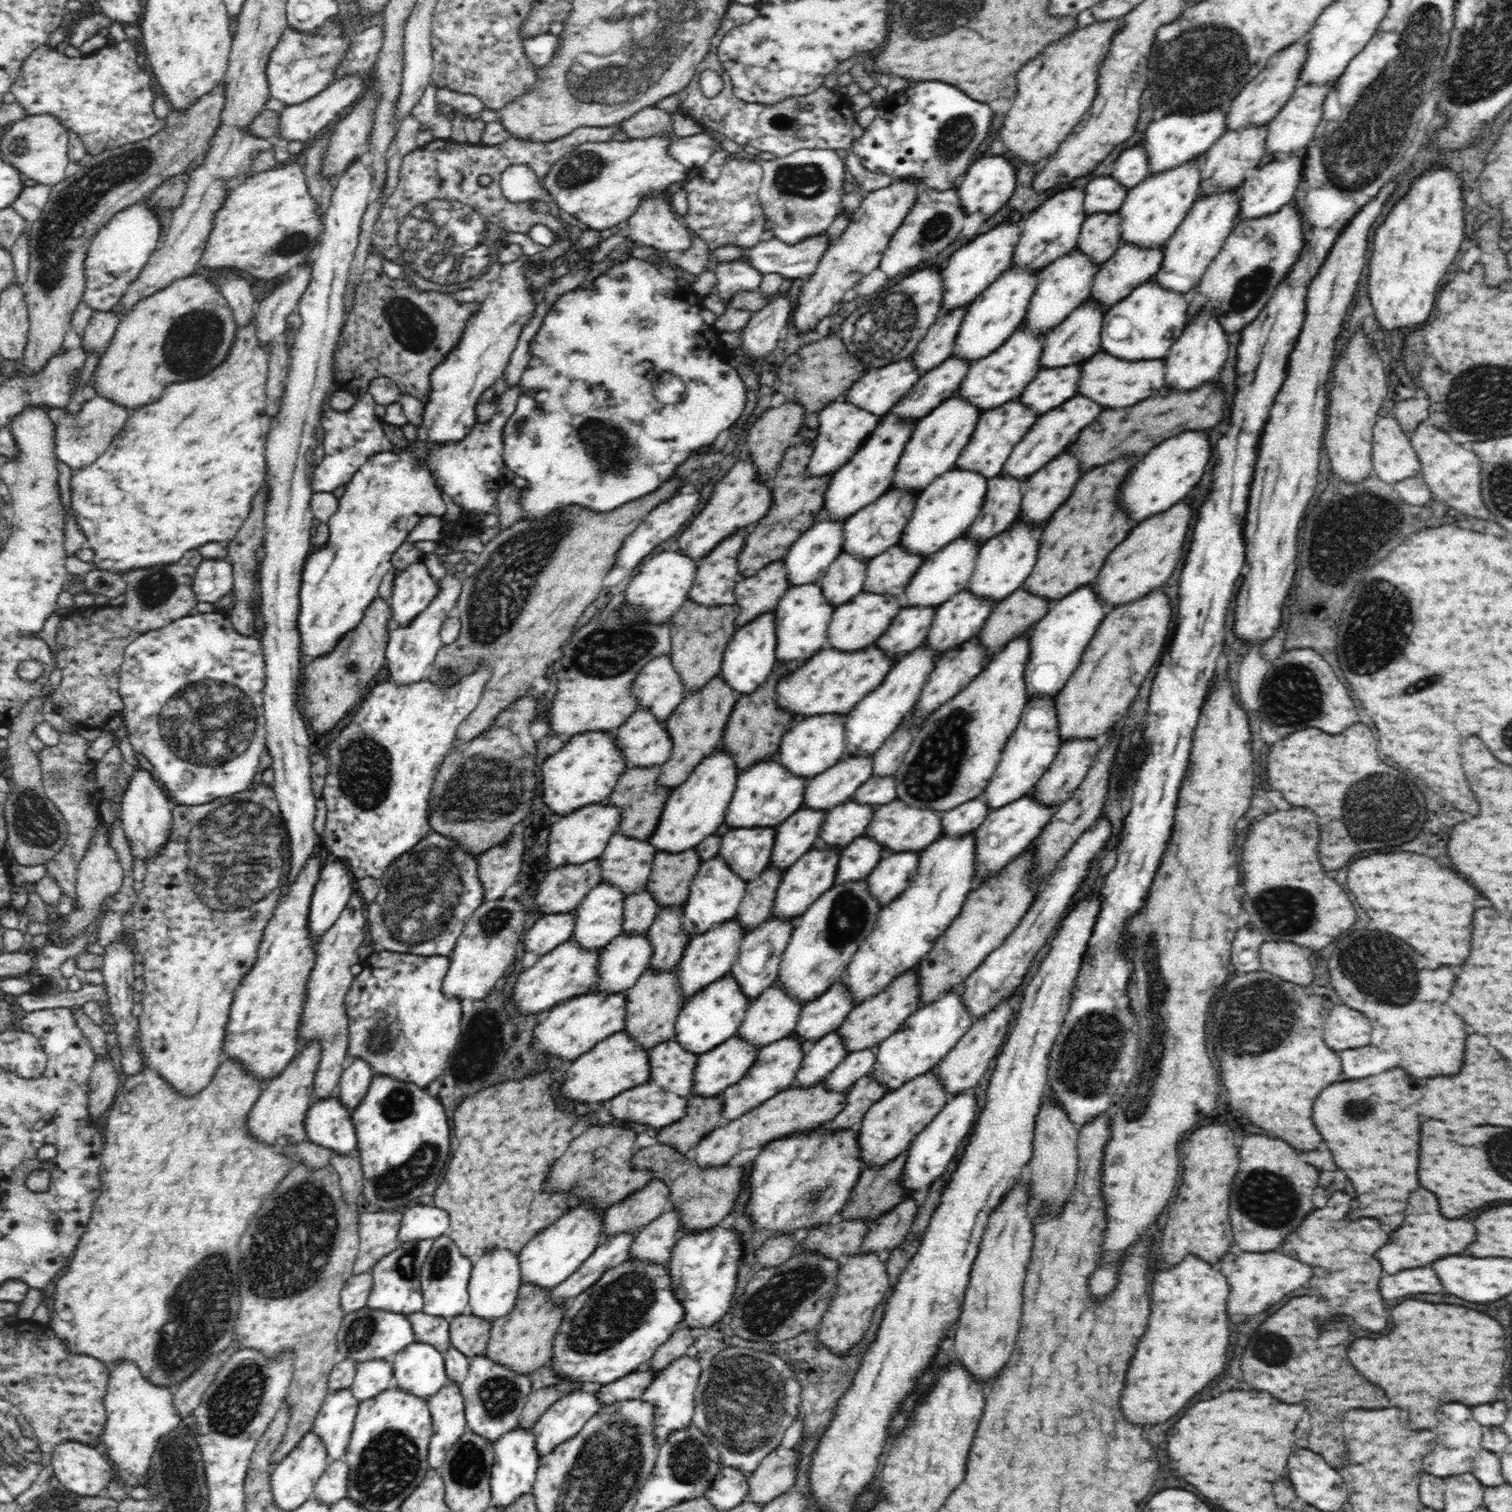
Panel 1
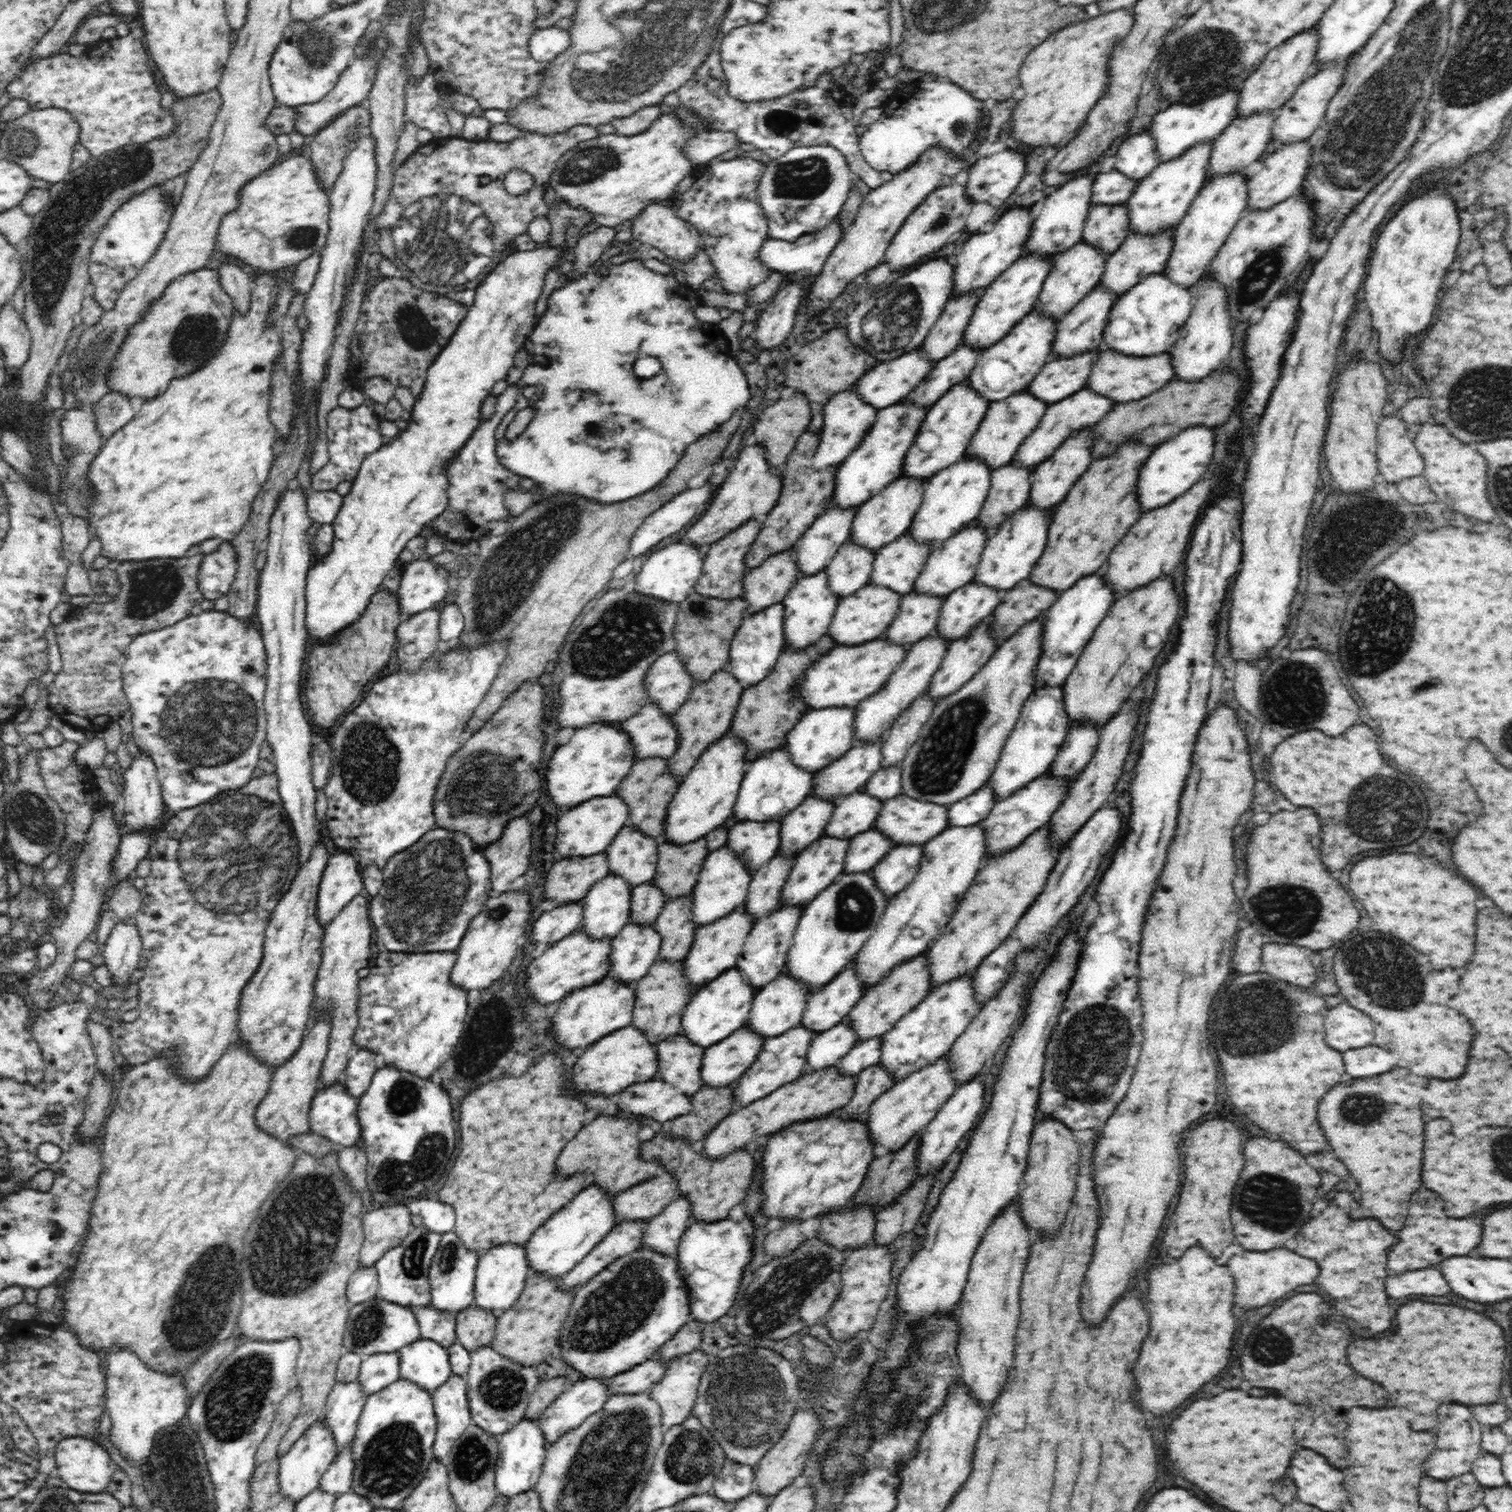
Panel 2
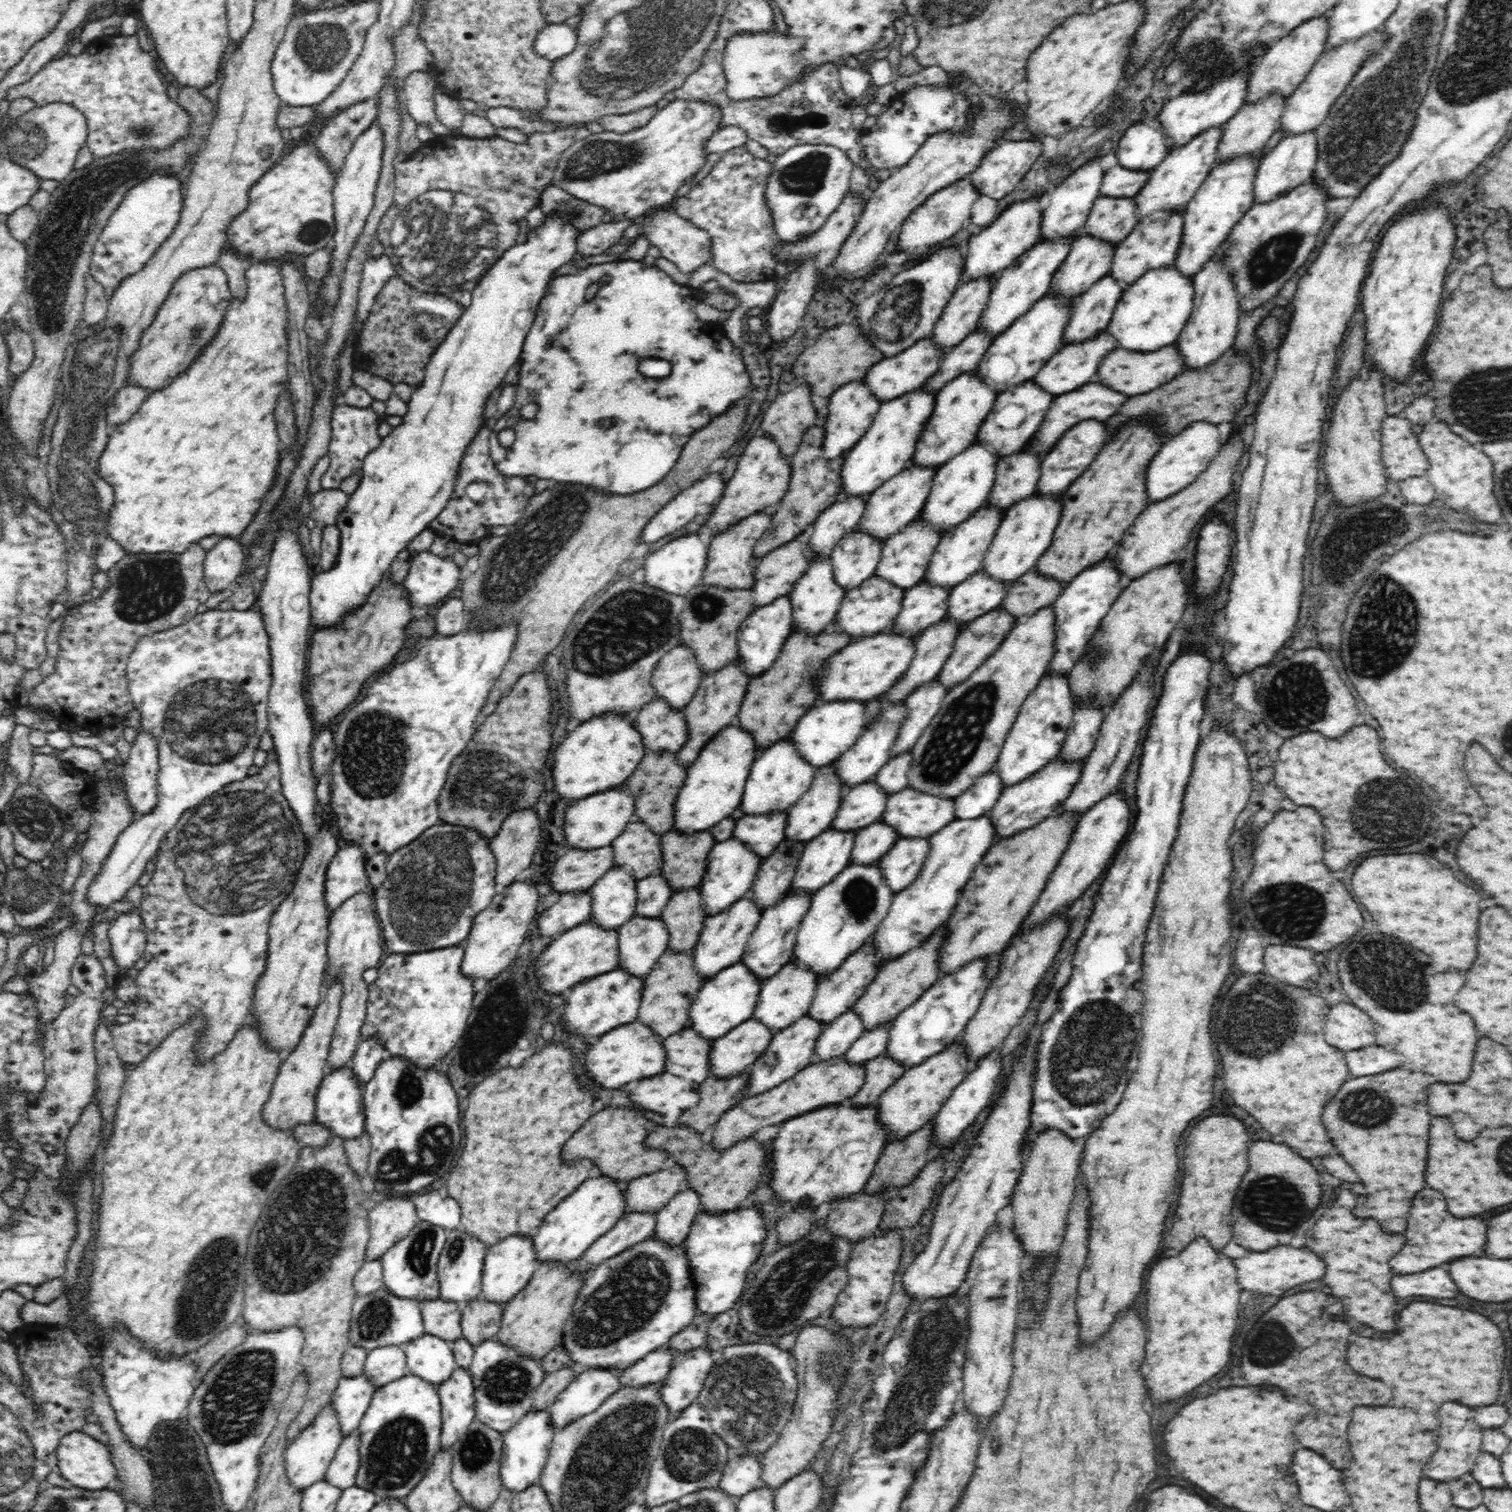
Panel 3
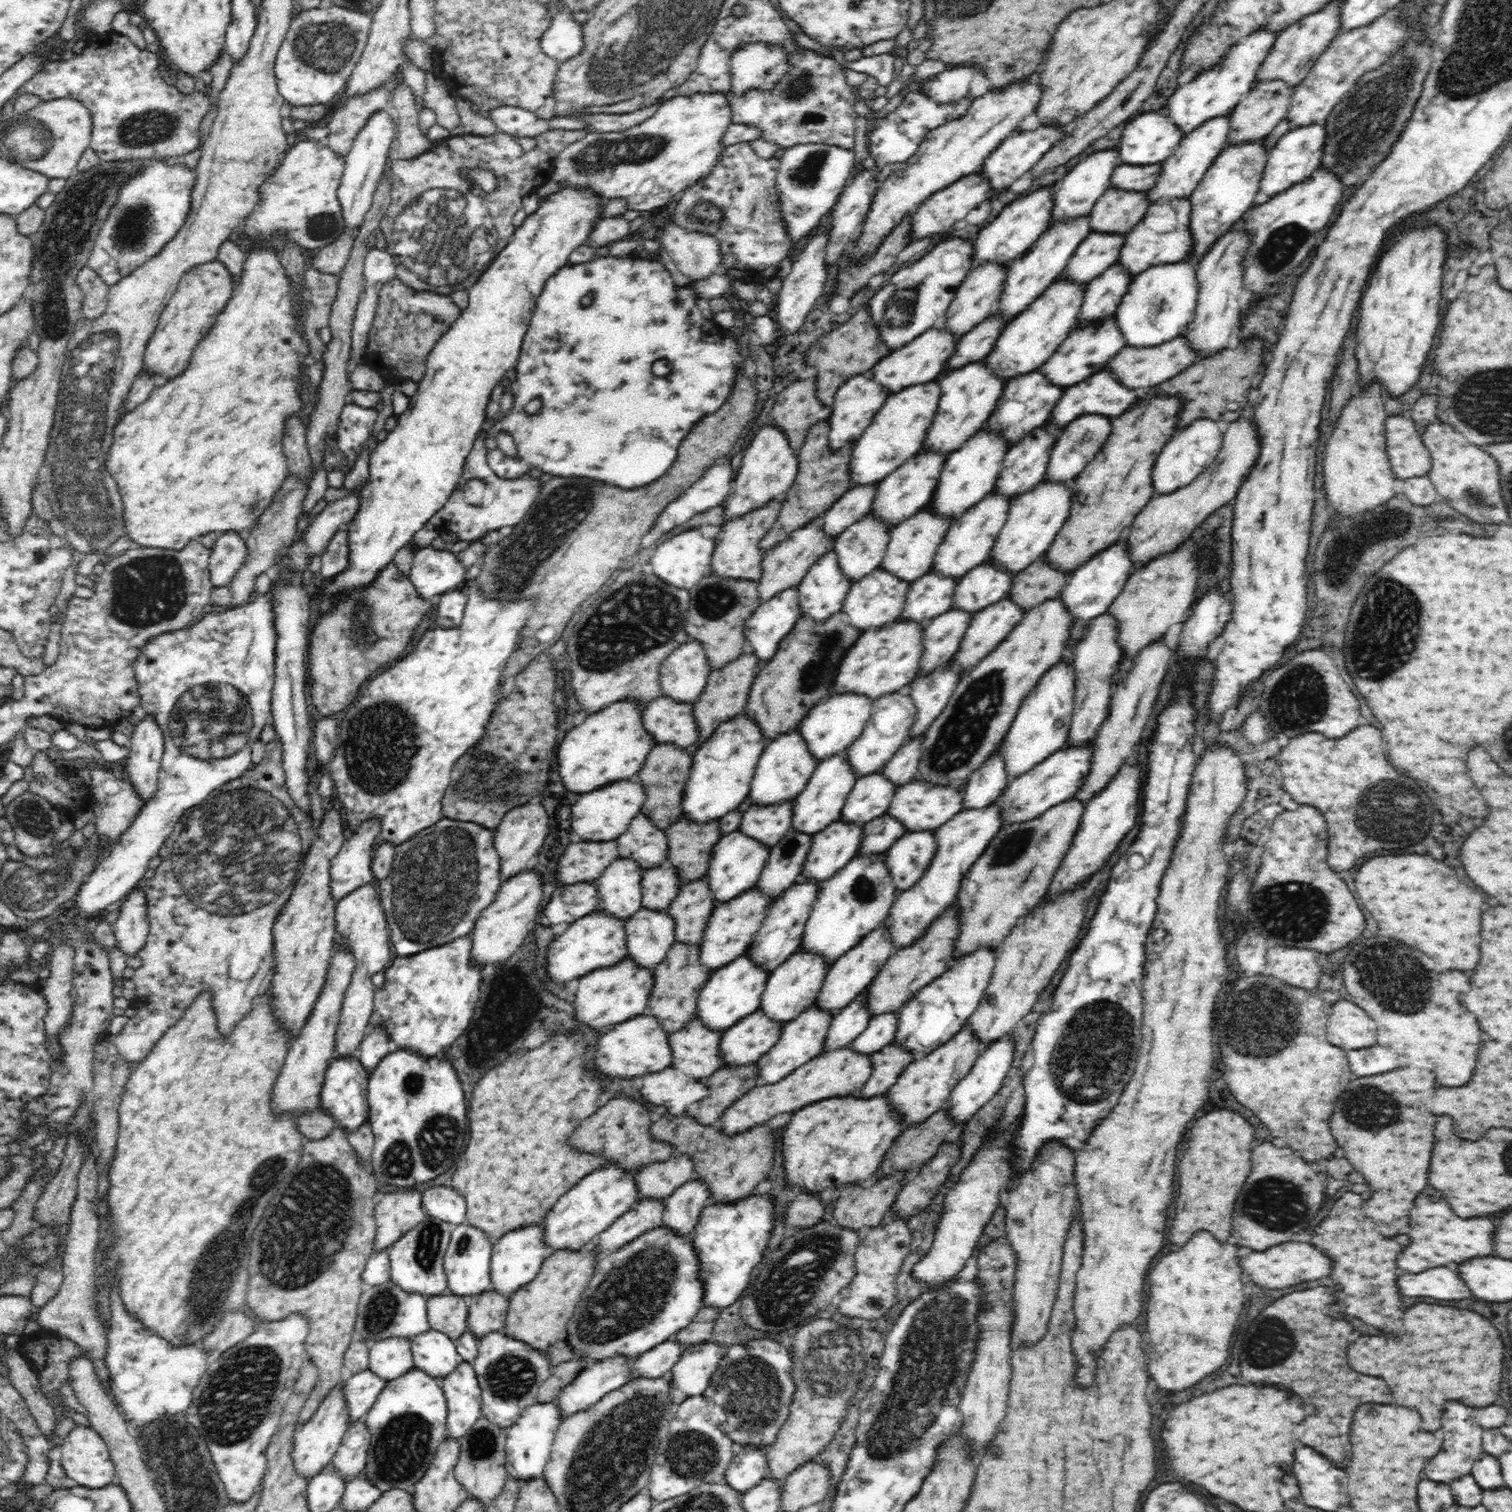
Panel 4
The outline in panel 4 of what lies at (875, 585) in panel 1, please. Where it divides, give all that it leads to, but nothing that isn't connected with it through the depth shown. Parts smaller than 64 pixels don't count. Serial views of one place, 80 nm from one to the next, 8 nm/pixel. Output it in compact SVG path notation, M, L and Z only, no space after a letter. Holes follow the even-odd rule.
M929 506L912 517L906 518L904 522L900 522L890 531L890 542L881 564L882 569L891 571L898 578L910 583L924 576L932 569L935 552L946 537L952 521L954 518L944 517L935 508Z

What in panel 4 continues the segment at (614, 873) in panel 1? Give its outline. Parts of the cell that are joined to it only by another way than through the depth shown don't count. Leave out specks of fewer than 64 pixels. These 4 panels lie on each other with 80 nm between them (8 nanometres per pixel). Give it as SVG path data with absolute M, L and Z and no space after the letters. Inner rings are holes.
M641 812L636 815L624 834L617 838L619 858L635 860L645 871L667 864L666 833Z

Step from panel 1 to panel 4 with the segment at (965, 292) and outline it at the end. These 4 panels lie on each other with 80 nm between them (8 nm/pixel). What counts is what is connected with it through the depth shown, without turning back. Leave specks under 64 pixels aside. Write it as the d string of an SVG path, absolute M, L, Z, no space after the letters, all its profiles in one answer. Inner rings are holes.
M1042 186L1031 191L1028 195L1022 195L1001 209L997 217L978 231L973 240L973 258L975 266L982 263L990 263L990 260L1000 260L1009 264L1024 254L1040 235L1046 231L1051 221L1051 210L1054 209L1054 196L1058 186Z

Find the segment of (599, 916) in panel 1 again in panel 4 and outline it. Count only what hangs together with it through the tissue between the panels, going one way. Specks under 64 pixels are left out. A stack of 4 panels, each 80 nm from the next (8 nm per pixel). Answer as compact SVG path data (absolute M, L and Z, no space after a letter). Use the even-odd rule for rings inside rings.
M617 858L597 878L601 901L597 908L615 918L627 919L642 908L640 881L645 870L631 858Z

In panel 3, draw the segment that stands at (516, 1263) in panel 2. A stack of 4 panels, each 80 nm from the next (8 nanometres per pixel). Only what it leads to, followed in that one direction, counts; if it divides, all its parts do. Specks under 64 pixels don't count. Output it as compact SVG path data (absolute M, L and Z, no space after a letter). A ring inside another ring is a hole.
M512 1234L501 1239L487 1250L483 1266L483 1290L479 1298L507 1303L531 1281L540 1262L536 1257L536 1247L531 1235Z

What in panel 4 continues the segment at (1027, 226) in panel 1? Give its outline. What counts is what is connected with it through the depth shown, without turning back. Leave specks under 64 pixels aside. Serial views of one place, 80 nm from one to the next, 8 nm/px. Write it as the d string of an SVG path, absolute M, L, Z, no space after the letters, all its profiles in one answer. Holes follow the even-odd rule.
M1118 148L1097 151L1088 155L1085 160L1077 163L1064 175L1055 192L1050 225L1058 220L1068 220L1076 218L1076 216L1091 214L1099 196L1110 188L1110 175L1116 166L1116 156L1119 156Z

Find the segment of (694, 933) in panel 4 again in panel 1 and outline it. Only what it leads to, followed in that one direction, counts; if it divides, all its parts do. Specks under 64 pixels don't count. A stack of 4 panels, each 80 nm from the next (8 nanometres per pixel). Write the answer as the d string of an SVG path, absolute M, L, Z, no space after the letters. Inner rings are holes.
M683 905L662 907L649 926L647 939L654 947L650 969L660 970L660 973L673 971L684 956L684 950L692 936L681 928L683 910Z

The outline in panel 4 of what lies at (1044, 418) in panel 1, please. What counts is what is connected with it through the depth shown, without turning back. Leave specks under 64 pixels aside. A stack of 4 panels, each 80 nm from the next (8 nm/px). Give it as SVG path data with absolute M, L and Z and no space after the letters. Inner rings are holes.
M1103 368L1097 371L1096 374L1088 376L1082 382L1076 382L1074 386L1066 389L1066 392L1060 397L1054 409L1052 409L1051 417L1049 418L1049 425L1053 428L1060 428L1062 430L1068 426L1072 420L1084 416L1084 414L1101 414L1114 418L1124 414L1128 410L1128 406L1136 400L1136 396L1140 396L1140 390L1136 388L1126 388L1123 384L1118 384L1119 378L1115 377L1114 371L1110 368Z

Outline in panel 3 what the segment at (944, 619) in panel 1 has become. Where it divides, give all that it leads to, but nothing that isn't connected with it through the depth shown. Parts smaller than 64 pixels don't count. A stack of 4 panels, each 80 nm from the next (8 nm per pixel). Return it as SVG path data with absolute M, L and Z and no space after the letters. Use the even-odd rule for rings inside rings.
M986 571L974 572L964 582L951 588L946 618L955 620L961 630L966 623L1000 608L1007 586L1006 581Z

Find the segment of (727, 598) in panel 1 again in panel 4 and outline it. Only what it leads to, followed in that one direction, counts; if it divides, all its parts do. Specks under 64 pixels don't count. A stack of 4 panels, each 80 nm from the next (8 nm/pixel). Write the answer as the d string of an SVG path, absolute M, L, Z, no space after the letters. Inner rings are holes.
M773 499L760 509L750 511L749 514L721 522L722 530L716 537L716 548L711 560L711 574L719 574L720 578L759 579L763 573L762 541L768 530L780 514L784 499Z

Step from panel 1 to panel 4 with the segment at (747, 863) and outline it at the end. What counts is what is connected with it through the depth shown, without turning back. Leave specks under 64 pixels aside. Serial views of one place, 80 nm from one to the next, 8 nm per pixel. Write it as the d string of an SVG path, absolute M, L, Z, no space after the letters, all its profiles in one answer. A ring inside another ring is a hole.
M785 799L761 806L752 805L743 812L739 829L752 838L759 839L771 849L782 840L790 830L792 824L794 800Z

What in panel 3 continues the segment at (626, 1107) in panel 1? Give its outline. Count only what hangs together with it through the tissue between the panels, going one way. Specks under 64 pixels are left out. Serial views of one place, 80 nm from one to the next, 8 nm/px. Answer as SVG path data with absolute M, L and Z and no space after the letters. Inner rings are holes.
M670 1071L642 1078L626 1089L636 1106L643 1106L644 1110L652 1110L656 1114L672 1114L674 1118L694 1108L700 1100L699 1088Z

